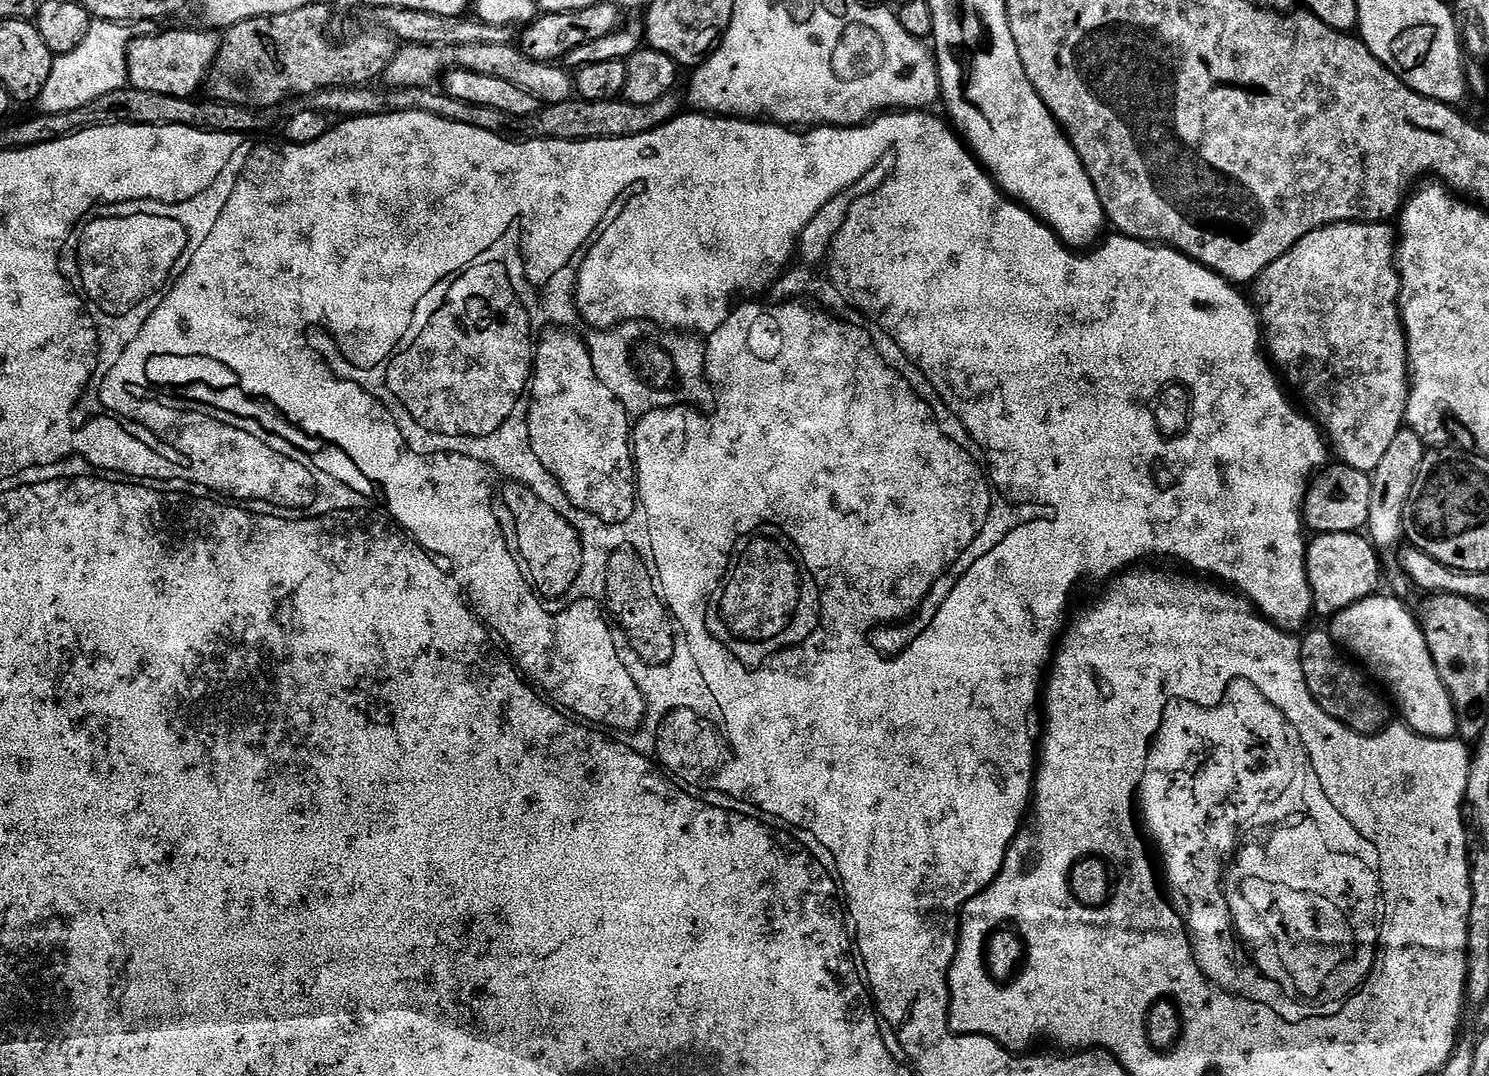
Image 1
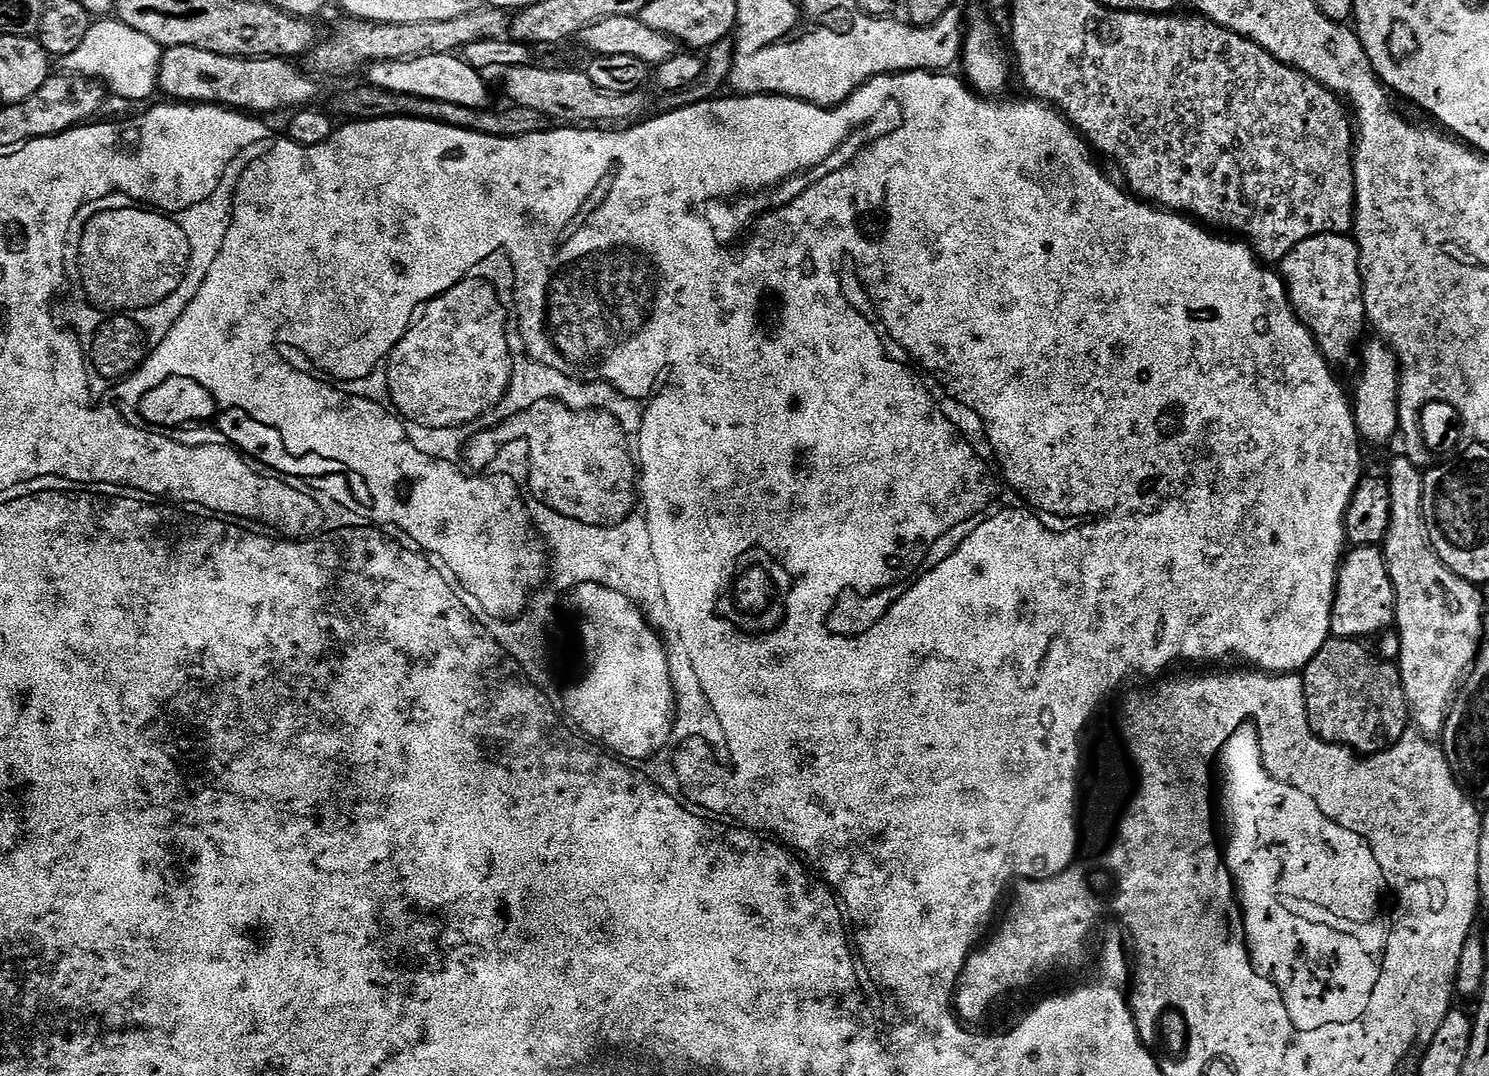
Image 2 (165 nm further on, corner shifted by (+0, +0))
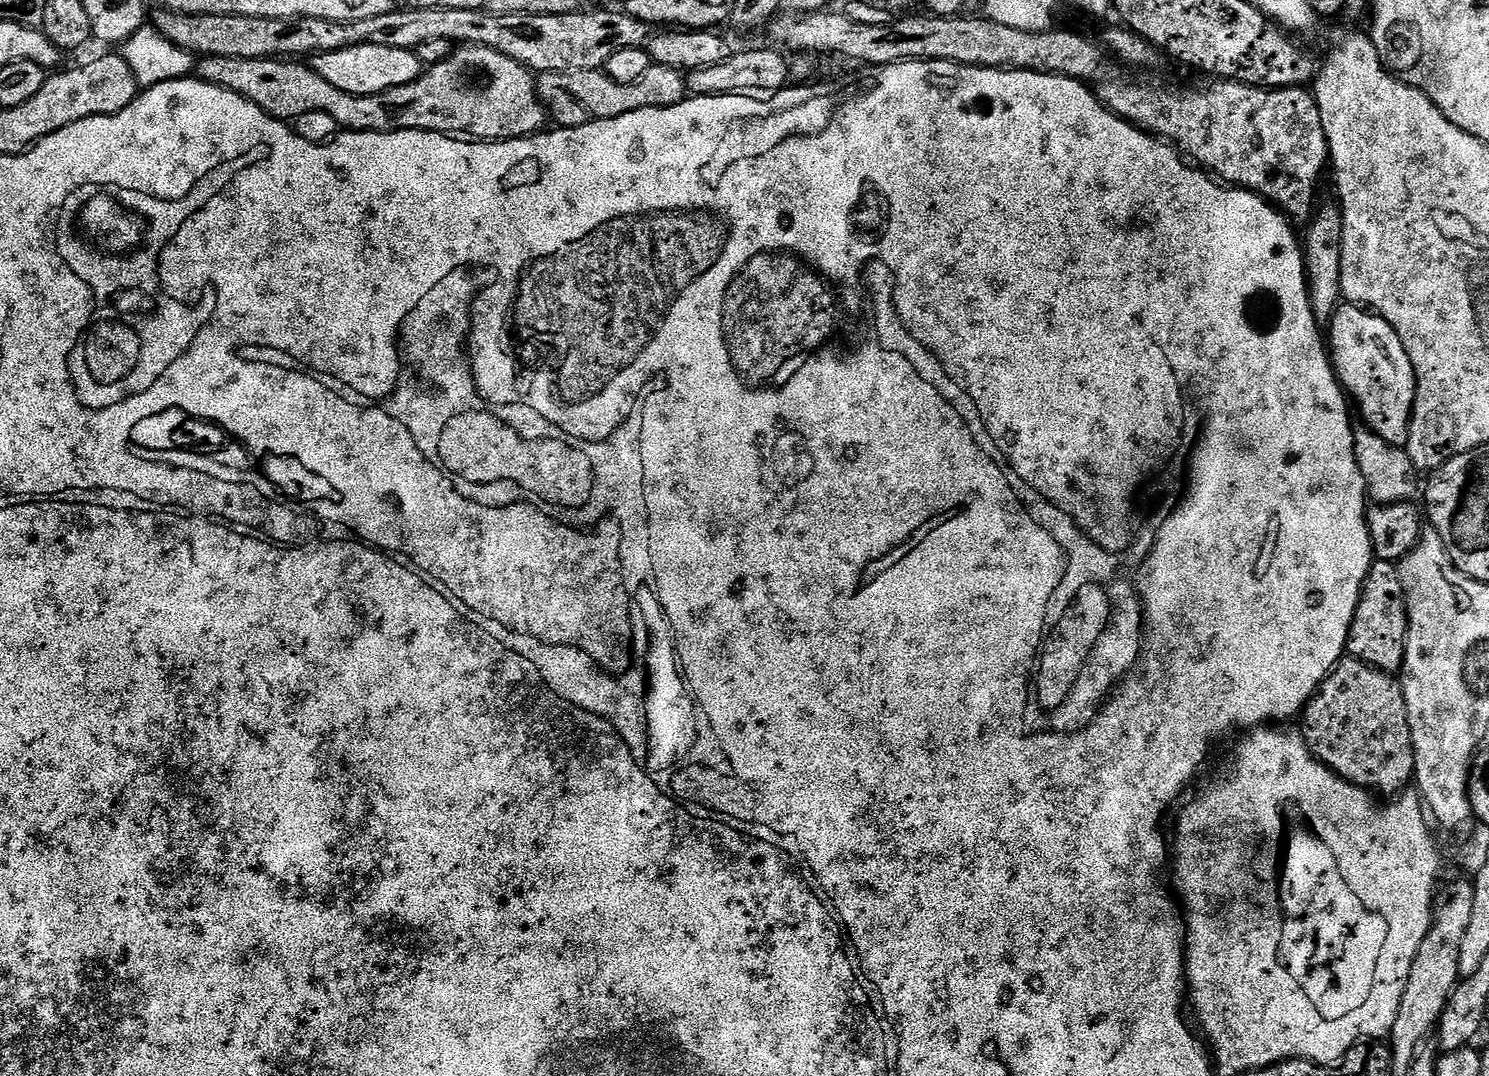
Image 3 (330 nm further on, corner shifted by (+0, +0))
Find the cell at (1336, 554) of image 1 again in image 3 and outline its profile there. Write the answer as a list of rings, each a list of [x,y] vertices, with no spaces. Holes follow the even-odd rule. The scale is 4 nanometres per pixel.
[[[1373,559],[1360,591],[1360,601],[1354,610],[1347,655],[1384,672],[1396,674],[1404,667],[1404,644],[1407,641],[1408,600],[1404,597],[1399,567],[1385,560]]]

